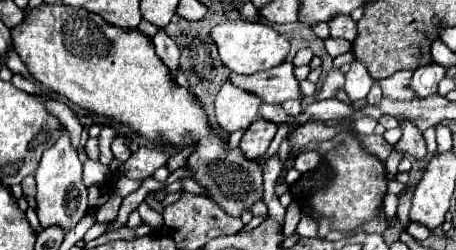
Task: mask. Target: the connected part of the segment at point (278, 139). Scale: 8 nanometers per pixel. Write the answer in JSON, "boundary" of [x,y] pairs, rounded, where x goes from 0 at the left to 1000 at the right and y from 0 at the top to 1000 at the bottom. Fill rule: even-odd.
{"boundary":[[[616,496],[616,504],[610,508],[607,532],[601,544],[586,608],[559,640],[564,648],[583,648],[596,620],[607,612],[616,568],[629,552],[634,516],[636,504],[632,496]]]}

